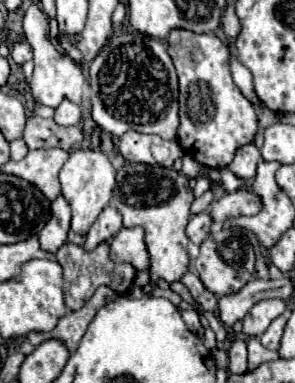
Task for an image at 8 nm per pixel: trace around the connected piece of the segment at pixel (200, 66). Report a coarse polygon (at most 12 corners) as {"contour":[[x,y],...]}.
{"contour":[[174,29],[178,143],[228,167],[258,117],[232,81],[230,45]]}

